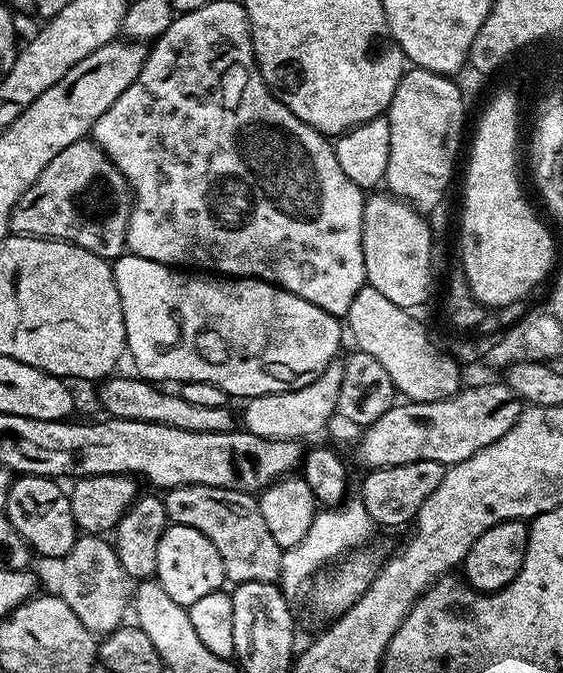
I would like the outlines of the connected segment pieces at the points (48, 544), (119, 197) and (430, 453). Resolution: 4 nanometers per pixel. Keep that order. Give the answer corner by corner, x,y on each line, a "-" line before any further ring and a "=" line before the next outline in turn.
17,475
8,491
8,501
2,505
14,530
22,534
29,549
35,555
37,552
40,556
49,556
53,562
67,554
78,535
74,514
70,510
70,495
56,484
59,483
51,476
=
85,138
66,146
42,174
18,198
10,225
21,236
43,236
66,240
109,262
125,255
128,223
132,213
132,190
126,178
91,139
=
504,382
467,388
438,402
397,402
378,422
367,425
359,433
357,458
368,470
402,466
406,462
438,462
451,466
498,442
498,438
518,422
522,411
520,397

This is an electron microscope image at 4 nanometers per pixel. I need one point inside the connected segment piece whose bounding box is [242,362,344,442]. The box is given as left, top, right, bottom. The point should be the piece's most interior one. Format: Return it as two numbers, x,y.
294,415

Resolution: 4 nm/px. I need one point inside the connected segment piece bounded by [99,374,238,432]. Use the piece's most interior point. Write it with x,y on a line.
125,398

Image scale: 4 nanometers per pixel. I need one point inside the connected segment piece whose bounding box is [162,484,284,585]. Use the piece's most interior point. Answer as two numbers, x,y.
231,519

